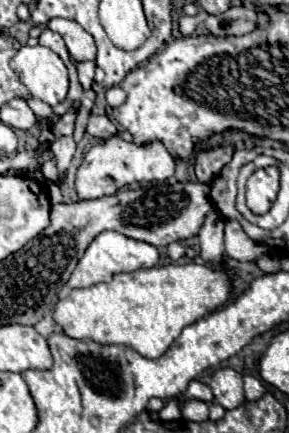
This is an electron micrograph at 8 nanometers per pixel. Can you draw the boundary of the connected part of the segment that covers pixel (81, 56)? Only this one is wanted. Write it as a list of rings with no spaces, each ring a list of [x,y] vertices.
[[[54,18],[48,22],[48,28],[58,32],[64,38],[72,60],[76,60],[76,62],[94,60],[94,56],[96,56],[94,38],[78,22],[66,20],[66,18]]]

